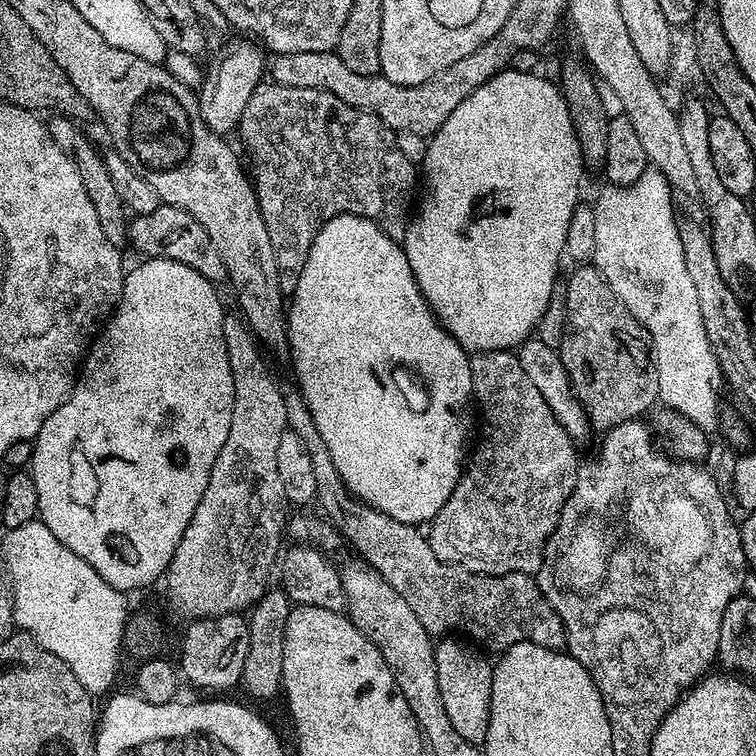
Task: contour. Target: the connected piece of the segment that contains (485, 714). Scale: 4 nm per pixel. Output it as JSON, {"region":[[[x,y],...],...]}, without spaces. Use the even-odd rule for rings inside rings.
{"region":[[[456,638],[441,639],[433,649],[438,672],[439,693],[454,730],[471,744],[481,745],[489,729],[490,698],[493,690],[493,665],[477,647]]]}

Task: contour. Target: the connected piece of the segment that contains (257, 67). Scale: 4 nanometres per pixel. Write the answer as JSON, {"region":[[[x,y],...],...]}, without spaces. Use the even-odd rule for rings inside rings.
{"region":[[[244,42],[248,44],[232,44],[220,56],[220,61],[207,69],[203,77],[203,83],[198,89],[200,101],[200,116],[204,125],[211,132],[217,134],[235,133],[240,126],[242,110],[246,110],[246,102],[250,102],[250,96],[255,88],[265,79],[266,52],[261,45],[255,42]]]}

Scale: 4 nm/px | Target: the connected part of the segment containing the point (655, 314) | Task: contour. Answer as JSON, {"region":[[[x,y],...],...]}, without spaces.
{"region":[[[655,170],[644,172],[642,178],[638,178],[636,182],[625,188],[608,186],[605,189],[605,192],[594,201],[594,254],[592,255],[591,263],[600,271],[602,278],[610,286],[610,290],[614,290],[617,298],[624,303],[626,310],[630,310],[630,314],[634,314],[636,321],[648,331],[652,342],[652,361],[656,364],[656,373],[658,374],[659,403],[665,409],[674,411],[679,416],[684,416],[690,422],[694,422],[694,426],[705,430],[712,430],[712,427],[716,424],[716,419],[720,416],[722,377],[720,367],[716,361],[716,355],[710,346],[710,338],[706,338],[706,326],[702,326],[702,310],[698,310],[698,294],[694,290],[694,282],[690,279],[690,274],[686,271],[686,257],[682,254],[682,240],[677,228],[678,216],[675,216],[672,210],[674,189],[668,185],[668,179],[661,172]]]}

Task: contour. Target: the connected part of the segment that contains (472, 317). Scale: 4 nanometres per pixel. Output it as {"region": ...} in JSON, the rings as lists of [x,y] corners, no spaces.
{"region":[[[505,70],[496,73],[485,82],[482,86],[478,86],[478,90],[474,90],[474,94],[470,94],[462,102],[458,102],[458,106],[454,106],[454,114],[450,114],[450,118],[446,118],[446,122],[442,122],[442,126],[437,132],[432,133],[428,140],[428,149],[424,155],[424,163],[422,165],[422,192],[424,188],[424,197],[419,197],[418,207],[415,209],[414,215],[409,219],[408,229],[402,241],[402,247],[406,258],[410,262],[410,270],[414,270],[414,278],[418,282],[418,286],[422,290],[422,294],[426,298],[426,302],[432,308],[432,313],[436,315],[442,327],[454,337],[458,343],[464,348],[465,352],[475,354],[477,352],[502,352],[505,350],[515,349],[524,343],[536,331],[536,323],[542,318],[542,314],[546,310],[546,306],[550,302],[550,294],[552,287],[558,282],[556,271],[560,268],[560,256],[565,255],[564,243],[566,242],[566,230],[570,227],[570,218],[574,214],[577,204],[581,203],[580,183],[584,180],[584,172],[586,173],[586,165],[584,155],[578,146],[578,134],[574,134],[574,122],[570,118],[570,110],[566,110],[566,102],[564,101],[564,93],[560,91],[555,83],[552,84],[544,76],[535,76],[532,72],[512,72],[513,70]]]}

